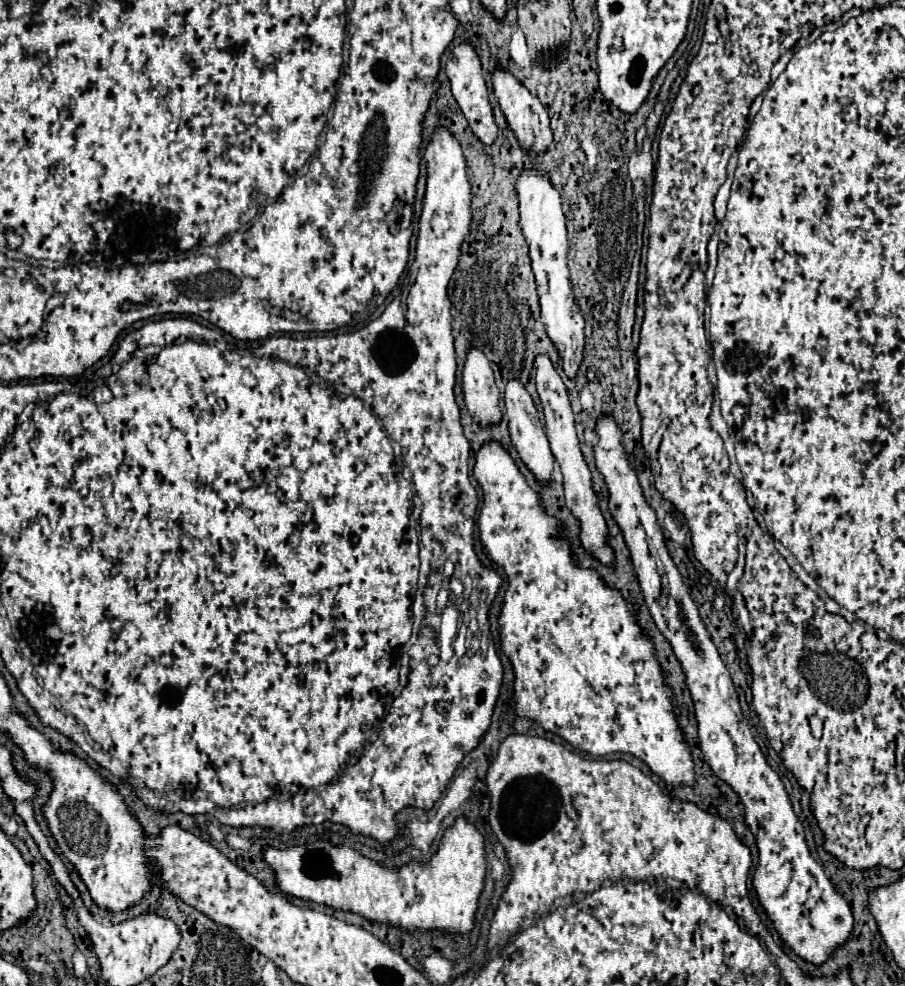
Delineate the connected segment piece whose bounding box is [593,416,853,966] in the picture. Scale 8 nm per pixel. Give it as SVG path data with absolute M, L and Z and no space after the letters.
M611 416L599 418L597 436L599 444L595 446L593 454L597 468L609 488L609 510L623 530L641 584L641 592L655 620L655 626L669 640L673 654L681 662L685 684L695 706L701 752L713 774L727 782L745 806L745 824L753 832L759 850L759 862L753 874L757 900L773 922L781 940L805 962L821 966L851 936L851 908L833 888L823 868L809 854L803 826L791 808L787 790L779 774L767 764L763 752L759 750L759 744L751 734L751 724L741 712L731 676L721 662L717 648L699 618L697 606L669 556L663 532L657 524L657 516L643 498L637 476L631 470L621 446L621 430Z

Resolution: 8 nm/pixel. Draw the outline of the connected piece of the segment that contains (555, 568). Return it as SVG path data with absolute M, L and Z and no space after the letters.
M489 442L477 452L473 474L483 490L479 534L485 554L499 564L509 578L499 624L503 652L509 656L515 670L517 714L535 720L547 732L559 734L571 746L591 756L631 752L667 784L691 786L695 780L693 760L675 720L671 690L663 682L653 646L635 622L633 608L617 590L611 590L595 570L575 566L569 540L555 538L559 520L545 514L537 502L537 494L529 488L525 476L499 442Z

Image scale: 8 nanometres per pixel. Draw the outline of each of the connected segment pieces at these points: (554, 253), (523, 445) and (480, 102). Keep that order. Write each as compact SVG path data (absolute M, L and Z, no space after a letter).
M525 170L517 180L517 194L519 194L519 210L521 210L521 228L525 242L529 244L529 258L531 268L537 282L537 296L541 304L541 322L553 346L559 352L559 362L567 378L575 378L581 362L583 362L583 348L585 348L585 320L579 310L579 304L573 296L573 286L569 280L567 268L567 254L569 254L569 240L565 230L565 216L561 210L561 196L553 188L547 176L539 170Z
M511 380L507 384L507 390L505 390L505 408L507 408L507 418L509 418L509 434L511 434L511 442L519 454L519 458L523 460L523 464L533 472L535 480L541 482L541 484L549 484L551 480L551 472L555 468L555 458L551 454L551 448L549 448L549 442L547 442L547 436L545 436L545 428L539 420L539 414L537 414L537 408L529 396L529 392L517 382L517 380Z
M461 44L461 46L455 46L453 56L449 56L449 62L447 62L447 76L449 76L449 82L451 82L451 92L453 92L453 98L457 100L459 108L463 110L473 134L485 144L493 144L495 138L497 138L497 124L493 120L493 110L491 110L491 104L489 104L489 92L487 92L487 86L485 86L485 78L481 74L481 62L479 62L479 56L475 52L475 48L471 44Z

